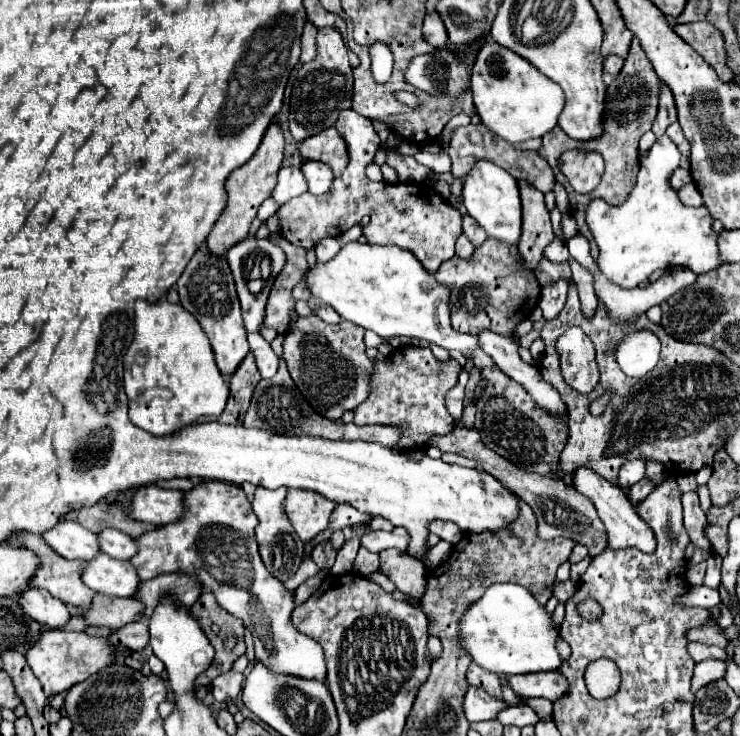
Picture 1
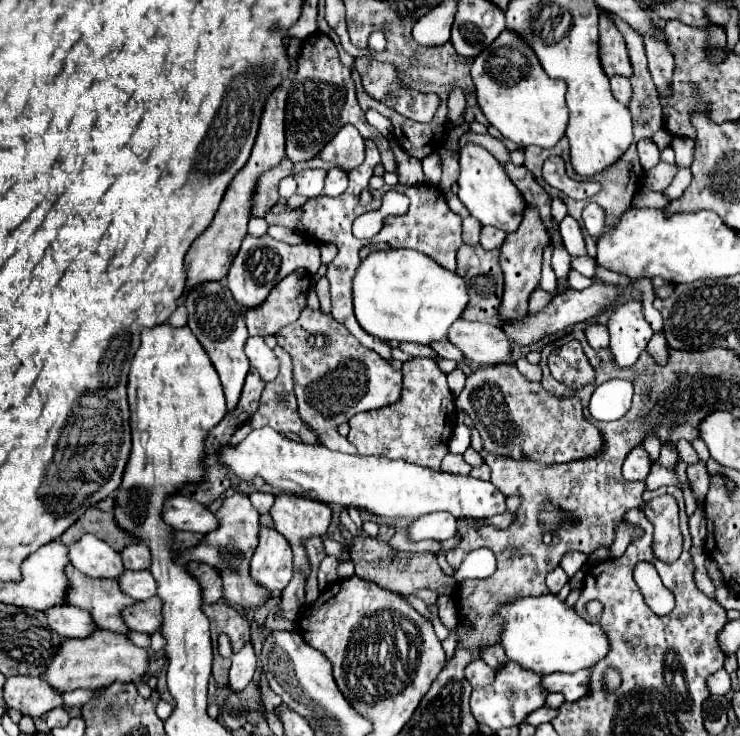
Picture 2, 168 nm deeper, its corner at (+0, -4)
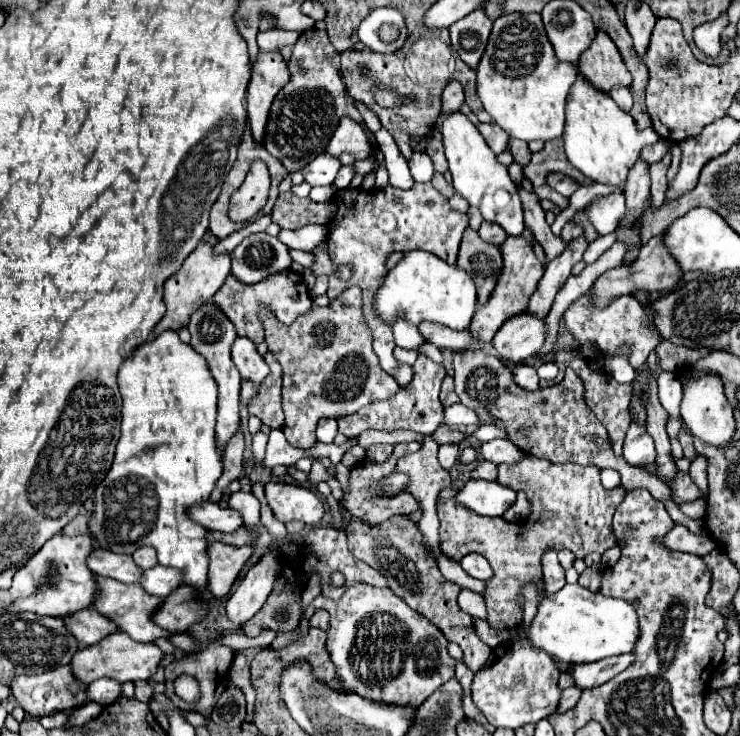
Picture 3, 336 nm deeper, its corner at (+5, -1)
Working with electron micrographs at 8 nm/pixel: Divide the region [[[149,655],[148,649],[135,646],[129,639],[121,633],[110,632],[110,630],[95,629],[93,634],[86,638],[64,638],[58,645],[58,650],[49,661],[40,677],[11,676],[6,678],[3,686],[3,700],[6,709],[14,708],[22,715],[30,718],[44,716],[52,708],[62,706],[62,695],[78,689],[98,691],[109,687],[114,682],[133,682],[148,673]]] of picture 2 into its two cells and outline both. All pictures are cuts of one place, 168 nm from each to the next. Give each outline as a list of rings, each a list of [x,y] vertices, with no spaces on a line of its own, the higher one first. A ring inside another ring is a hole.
[[[95,629],[86,638],[64,638],[40,678],[61,695],[78,689],[98,691],[114,682],[135,683],[148,673],[148,662],[148,649],[135,646],[124,634]]]
[[[11,676],[2,691],[6,709],[14,708],[34,719],[63,704],[60,692],[53,691],[40,677]]]

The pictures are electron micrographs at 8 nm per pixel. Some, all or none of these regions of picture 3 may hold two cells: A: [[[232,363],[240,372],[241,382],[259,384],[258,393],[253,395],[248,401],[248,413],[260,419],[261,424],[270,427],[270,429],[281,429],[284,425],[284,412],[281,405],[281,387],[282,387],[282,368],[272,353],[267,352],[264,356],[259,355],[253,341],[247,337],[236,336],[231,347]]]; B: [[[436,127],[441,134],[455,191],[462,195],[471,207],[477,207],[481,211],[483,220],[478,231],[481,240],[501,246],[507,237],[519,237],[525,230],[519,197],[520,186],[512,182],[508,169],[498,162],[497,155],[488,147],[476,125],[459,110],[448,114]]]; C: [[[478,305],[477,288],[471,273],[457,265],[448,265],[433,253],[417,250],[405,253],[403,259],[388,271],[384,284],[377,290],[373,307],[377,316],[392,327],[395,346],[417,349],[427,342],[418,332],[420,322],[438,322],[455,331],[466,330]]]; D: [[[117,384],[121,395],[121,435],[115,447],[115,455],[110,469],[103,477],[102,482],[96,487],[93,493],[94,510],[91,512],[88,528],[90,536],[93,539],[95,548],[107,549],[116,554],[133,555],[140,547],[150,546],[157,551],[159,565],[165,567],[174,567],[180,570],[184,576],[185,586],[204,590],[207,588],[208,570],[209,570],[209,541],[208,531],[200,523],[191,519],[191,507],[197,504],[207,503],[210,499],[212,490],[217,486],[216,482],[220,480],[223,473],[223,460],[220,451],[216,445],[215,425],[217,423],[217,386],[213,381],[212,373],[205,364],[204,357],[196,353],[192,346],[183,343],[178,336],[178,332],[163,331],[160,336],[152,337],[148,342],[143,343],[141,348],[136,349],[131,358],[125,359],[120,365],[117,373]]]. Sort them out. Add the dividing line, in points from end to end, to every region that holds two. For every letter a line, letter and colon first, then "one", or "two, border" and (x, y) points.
A: two, border (263, 356), (268, 372), (260, 384)
B: two, border (483, 220), (487, 219), (495, 222), (508, 236)
C: two, border (391, 325), (398, 316), (405, 317), (417, 325)
D: one

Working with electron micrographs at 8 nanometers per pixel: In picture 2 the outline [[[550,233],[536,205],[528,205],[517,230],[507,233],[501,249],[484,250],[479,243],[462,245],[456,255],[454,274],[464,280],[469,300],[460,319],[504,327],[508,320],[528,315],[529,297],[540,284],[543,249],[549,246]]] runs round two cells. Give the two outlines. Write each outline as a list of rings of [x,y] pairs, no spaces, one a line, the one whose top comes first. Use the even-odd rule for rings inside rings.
[[[536,205],[525,207],[523,219],[517,230],[507,233],[503,245],[501,245],[499,258],[504,279],[504,291],[500,306],[502,319],[498,324],[499,327],[504,327],[504,324],[510,319],[520,319],[528,315],[529,297],[540,284],[543,249],[549,246],[550,233],[546,230],[546,225],[543,224]]]
[[[479,243],[474,246],[462,245],[456,255],[454,274],[461,276],[466,284],[469,300],[460,319],[469,322],[498,325],[501,322],[500,306],[504,291],[503,273],[499,264],[500,249],[484,250]]]

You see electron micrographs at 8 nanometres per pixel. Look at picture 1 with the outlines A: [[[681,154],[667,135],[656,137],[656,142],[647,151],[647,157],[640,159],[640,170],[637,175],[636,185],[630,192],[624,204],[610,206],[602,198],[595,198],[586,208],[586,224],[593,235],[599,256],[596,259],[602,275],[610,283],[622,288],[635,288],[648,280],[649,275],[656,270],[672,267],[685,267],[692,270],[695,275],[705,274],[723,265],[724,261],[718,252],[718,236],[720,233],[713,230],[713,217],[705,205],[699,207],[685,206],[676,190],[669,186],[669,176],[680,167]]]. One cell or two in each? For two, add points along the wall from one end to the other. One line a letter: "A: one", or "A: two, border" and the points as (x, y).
A: one

